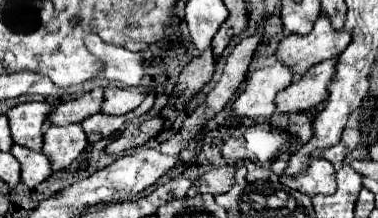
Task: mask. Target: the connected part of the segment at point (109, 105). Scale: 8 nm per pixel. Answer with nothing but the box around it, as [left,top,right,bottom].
[103,91,145,115]

